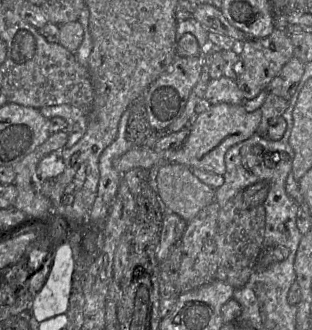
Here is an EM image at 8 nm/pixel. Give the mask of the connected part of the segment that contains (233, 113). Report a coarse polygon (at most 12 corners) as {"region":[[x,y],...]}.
{"region":[[221,103],[193,117],[180,148],[133,147],[113,167],[181,164],[218,175],[255,134],[261,109]]}

